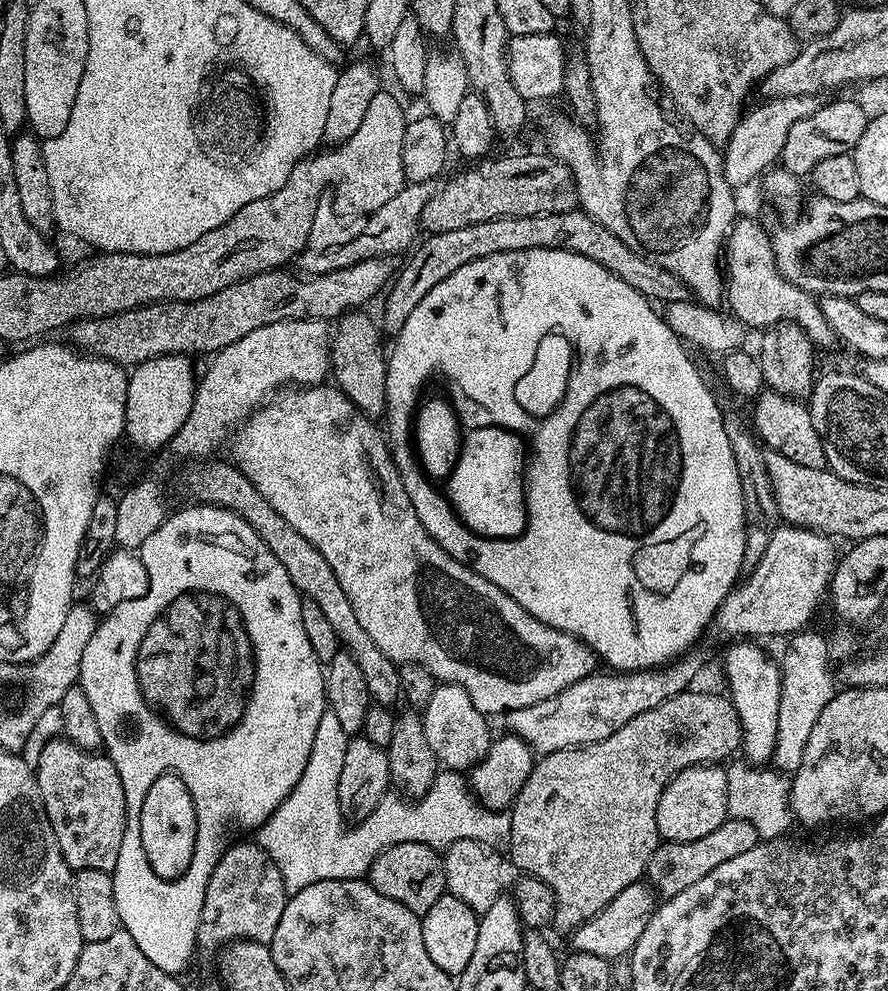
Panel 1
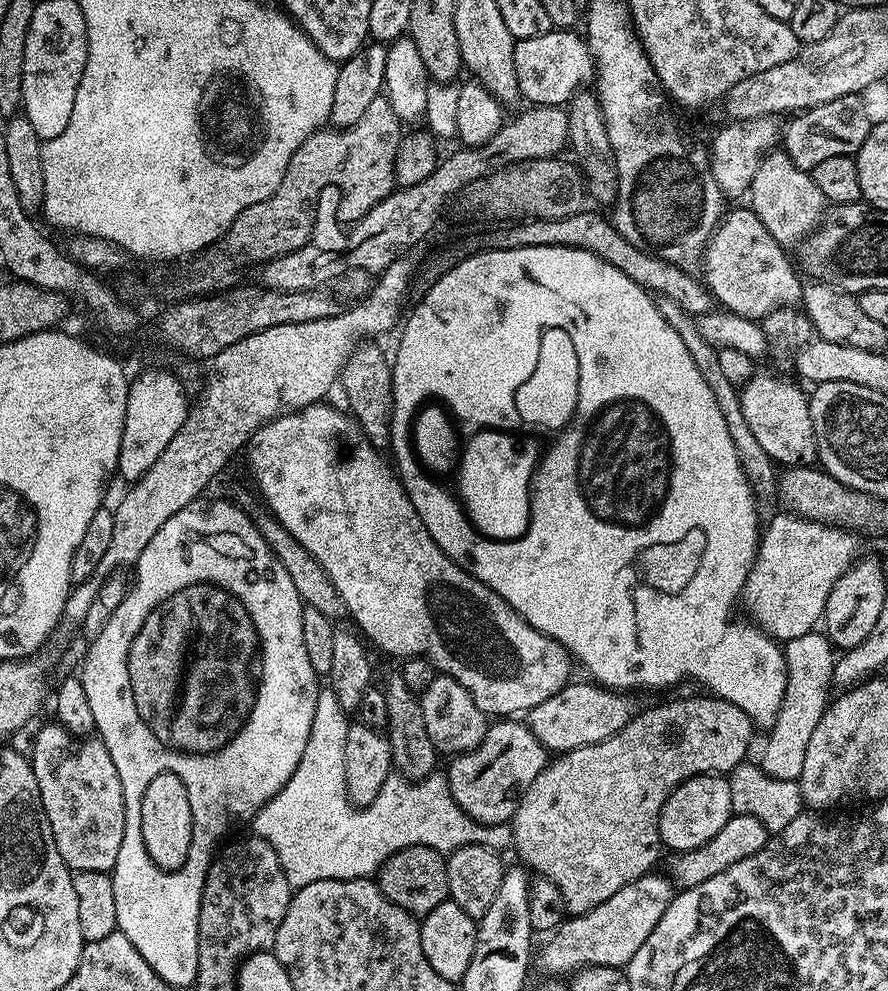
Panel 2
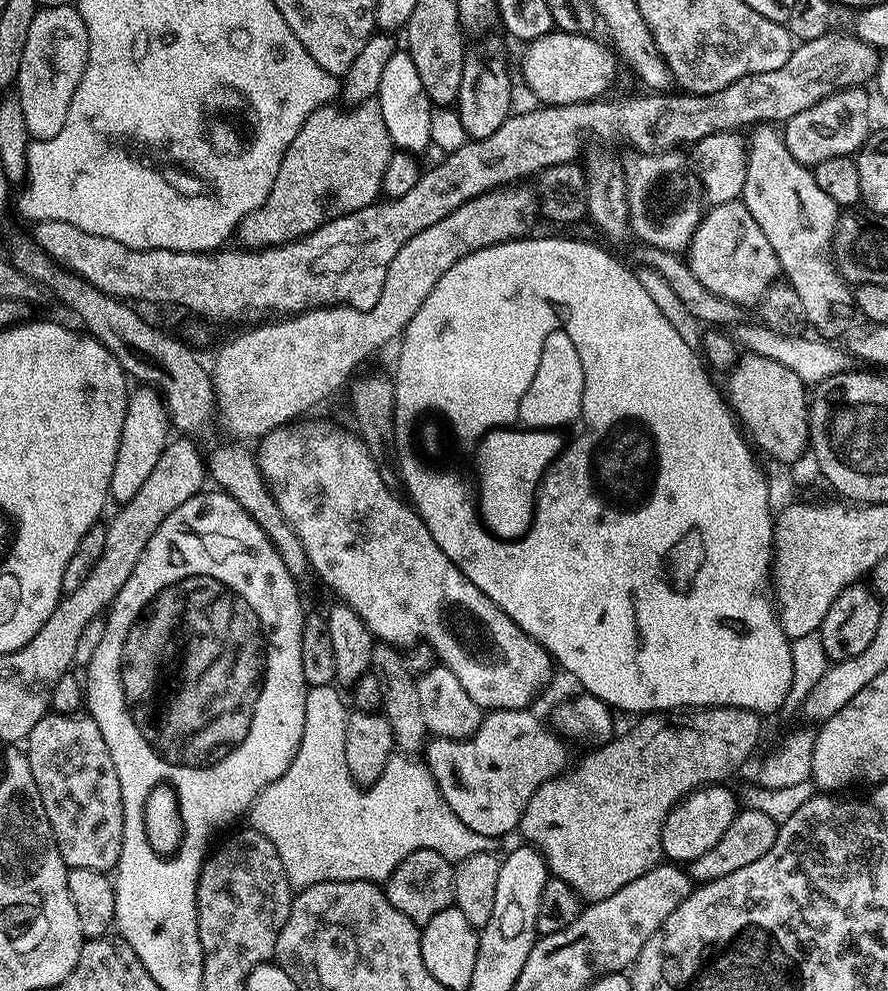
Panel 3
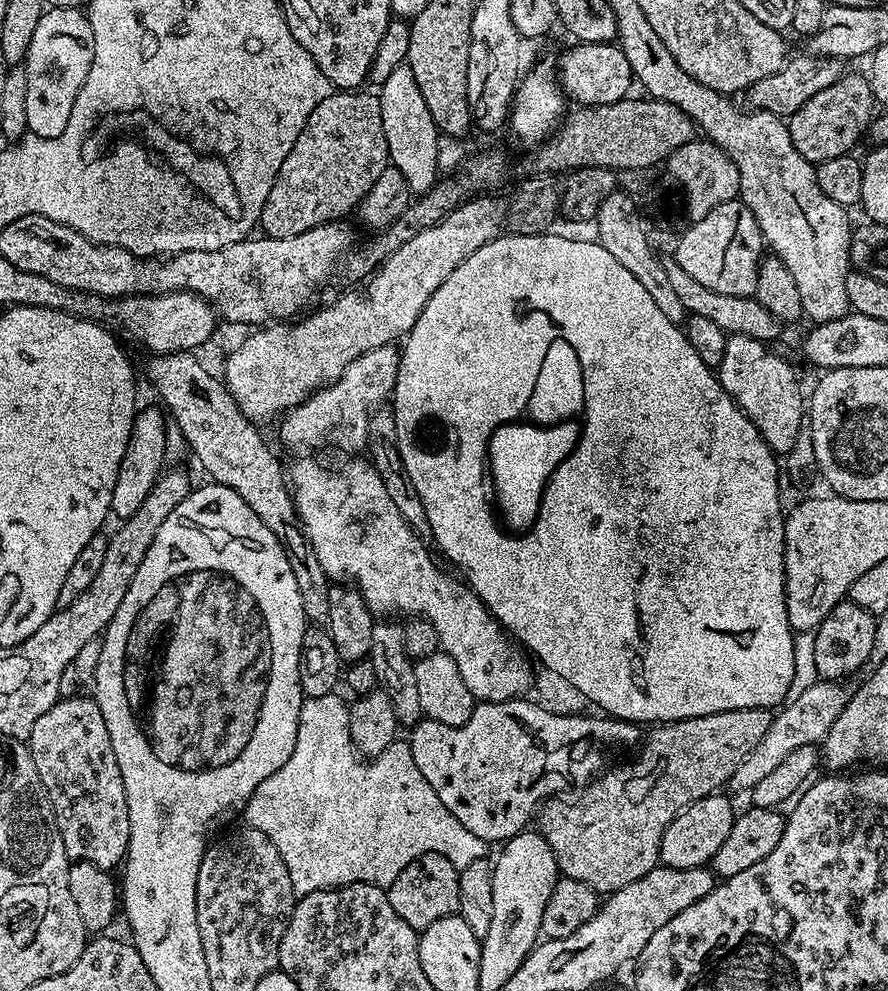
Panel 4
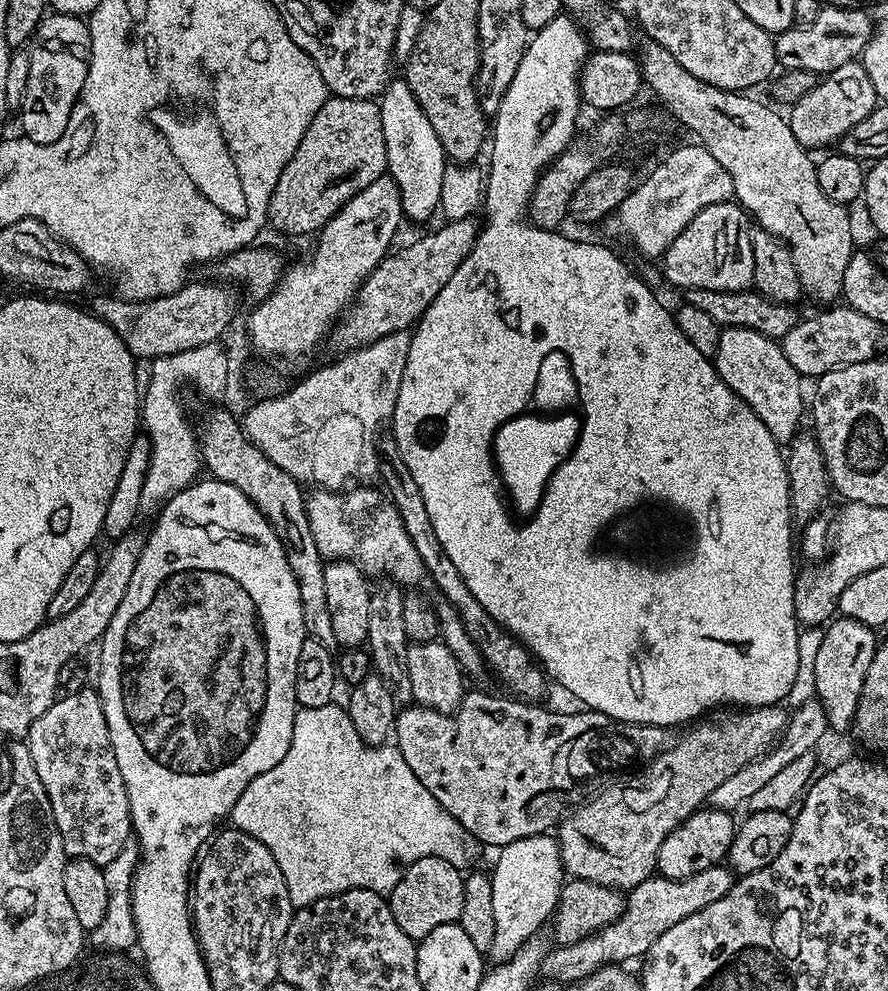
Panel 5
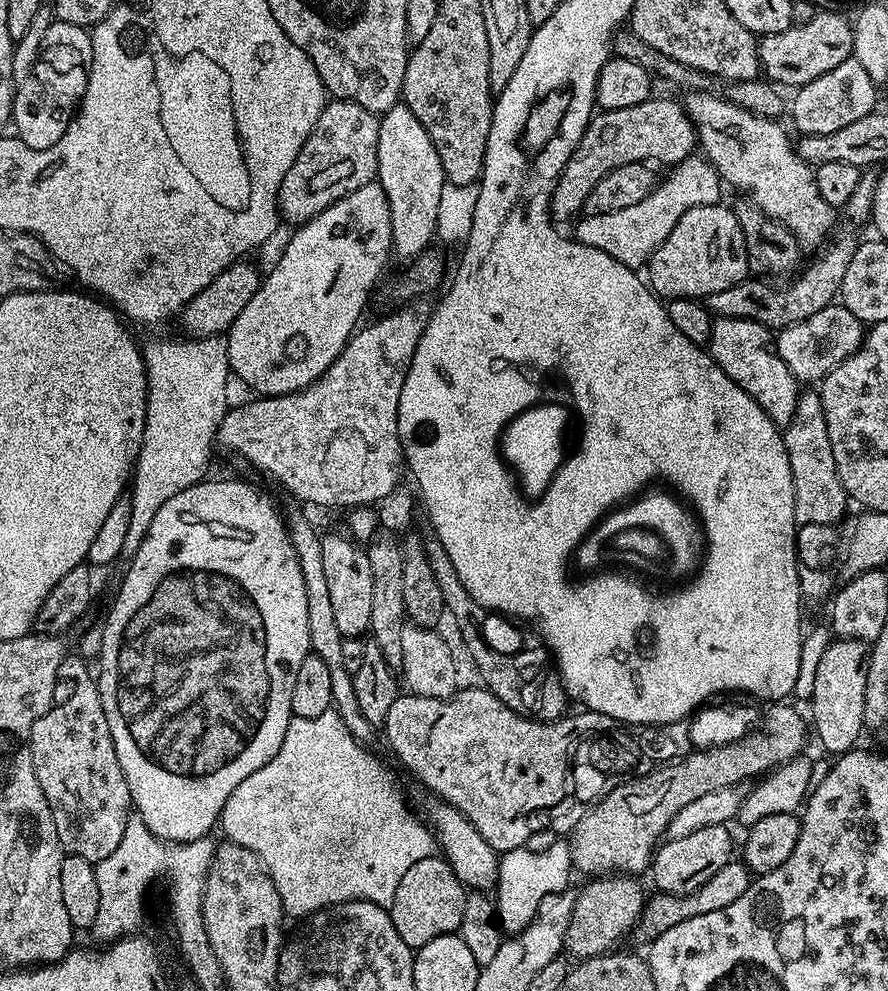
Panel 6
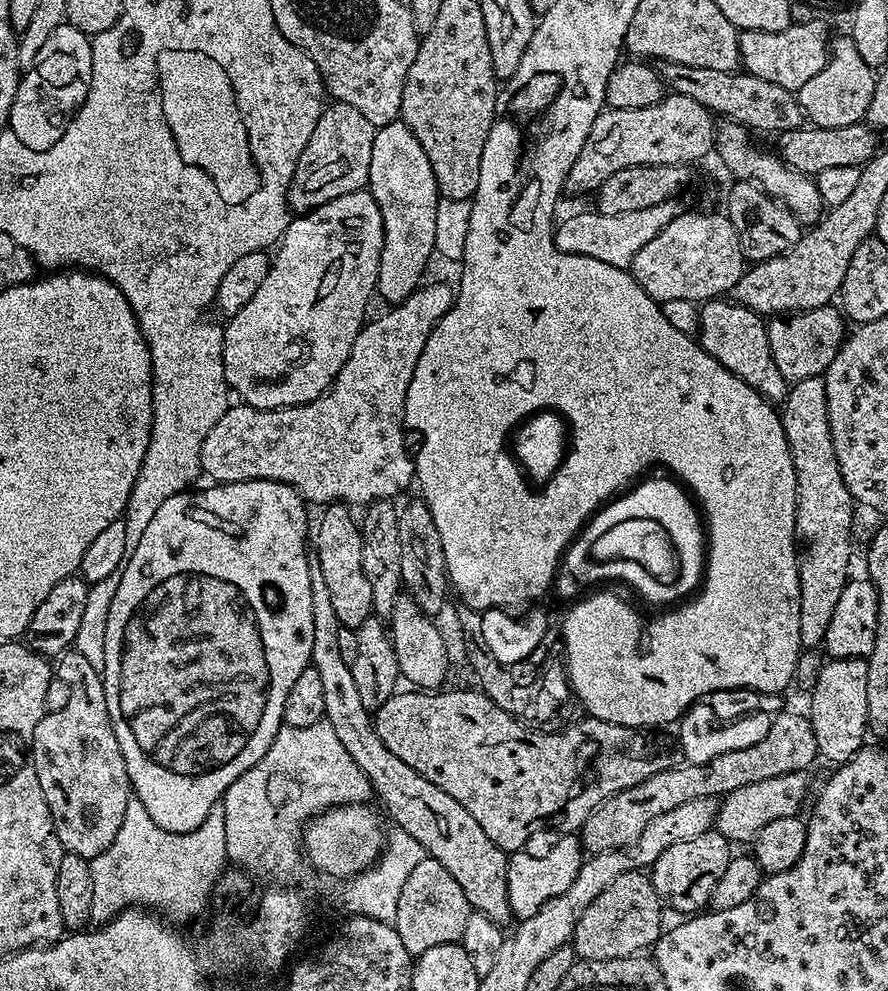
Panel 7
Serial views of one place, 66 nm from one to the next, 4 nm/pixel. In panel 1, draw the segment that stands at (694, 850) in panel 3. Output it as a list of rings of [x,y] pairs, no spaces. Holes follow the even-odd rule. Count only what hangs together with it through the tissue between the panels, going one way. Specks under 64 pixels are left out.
[[[699,764],[684,768],[673,780],[662,790],[662,798],[658,798],[658,814],[656,825],[661,841],[681,844],[682,842],[694,842],[698,838],[706,838],[710,830],[718,830],[722,822],[729,819],[726,800],[726,778],[727,774],[723,767],[715,764]]]

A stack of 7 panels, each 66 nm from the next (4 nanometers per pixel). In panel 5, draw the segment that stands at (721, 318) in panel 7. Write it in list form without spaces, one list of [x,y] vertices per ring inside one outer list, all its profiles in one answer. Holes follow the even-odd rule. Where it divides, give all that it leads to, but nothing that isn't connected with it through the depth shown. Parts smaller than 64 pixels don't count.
[[[721,327],[714,367],[716,373],[722,378],[722,382],[726,382],[726,386],[730,386],[732,393],[739,397],[748,408],[754,410],[758,414],[758,418],[762,418],[764,431],[769,432],[773,440],[788,442],[797,435],[798,429],[801,427],[801,425],[799,426],[800,419],[803,418],[804,412],[806,416],[806,396],[804,400],[804,392],[800,389],[802,377],[794,370],[794,366],[790,366],[783,347],[773,337],[763,336],[761,332],[753,328]]]

